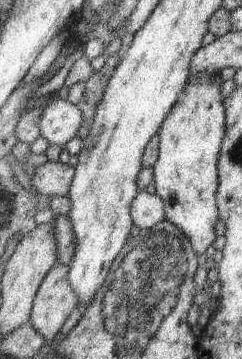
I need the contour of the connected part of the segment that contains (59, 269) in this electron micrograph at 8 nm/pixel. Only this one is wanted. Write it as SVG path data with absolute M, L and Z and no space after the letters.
M57 263L41 283L37 298L33 303L33 313L30 322L48 342L57 337L58 333L62 331L64 323L68 321L70 313L78 307L79 295L74 287L71 286L69 271L69 265Z

